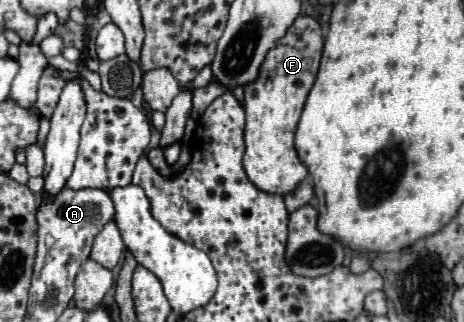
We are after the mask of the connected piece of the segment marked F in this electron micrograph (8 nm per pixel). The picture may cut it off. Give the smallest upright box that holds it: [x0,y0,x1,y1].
[243,16,323,194]

